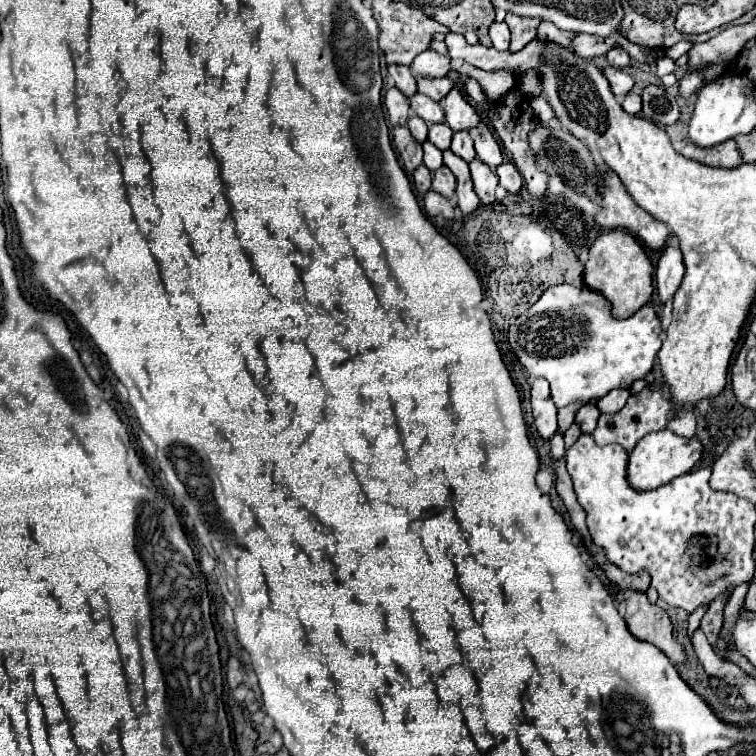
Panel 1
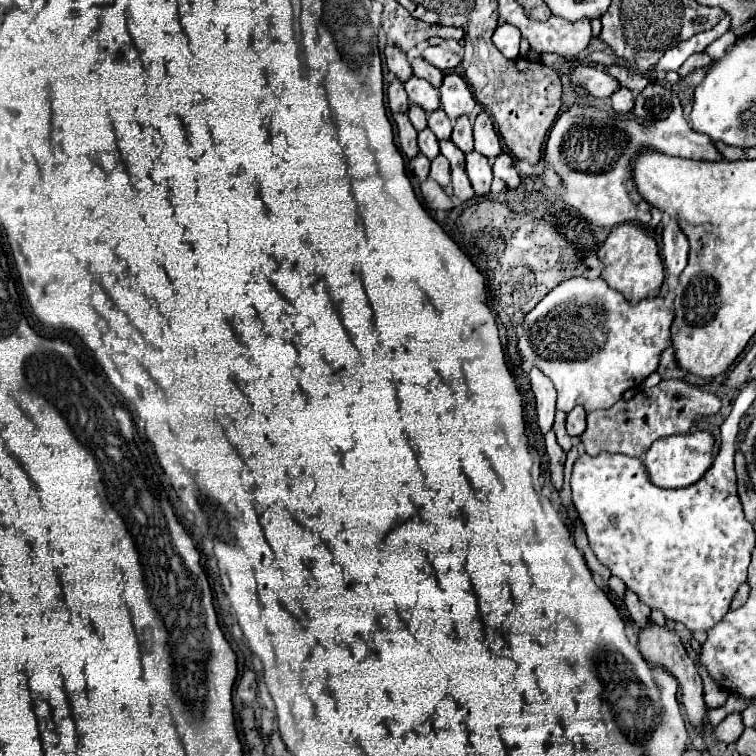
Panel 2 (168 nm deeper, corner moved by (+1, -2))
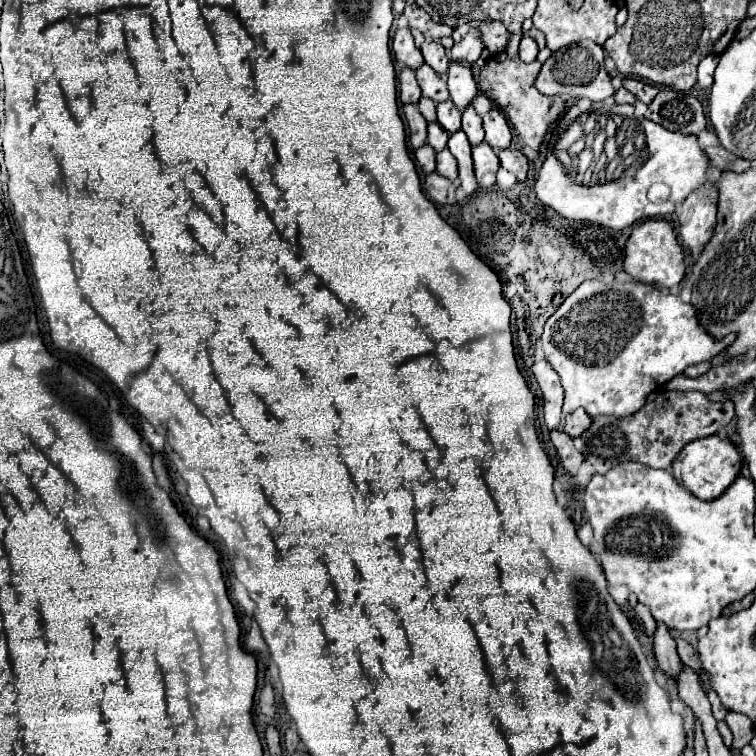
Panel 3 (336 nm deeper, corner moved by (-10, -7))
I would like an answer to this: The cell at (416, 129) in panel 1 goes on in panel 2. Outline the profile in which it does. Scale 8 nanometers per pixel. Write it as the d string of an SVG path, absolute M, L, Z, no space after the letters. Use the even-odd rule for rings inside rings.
M410 103L410 107L408 107L408 117L410 117L412 125L414 125L418 131L422 131L422 129L426 127L426 111L424 111L422 107L418 107L416 103Z

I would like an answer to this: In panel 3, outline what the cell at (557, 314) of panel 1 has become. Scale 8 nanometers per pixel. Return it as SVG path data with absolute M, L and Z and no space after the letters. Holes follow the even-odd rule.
M585 280L545 322L541 344L545 350L545 360L561 378L561 386L565 390L565 414L577 408L585 408L591 418L599 414L623 418L637 412L645 404L649 392L653 392L657 386L669 382L691 364L711 360L723 352L723 348L727 348L733 338L735 336L713 340L707 332L703 332L703 328L699 328L695 308L691 304L683 304L679 296L663 294L655 286L635 282L605 284L601 280Z

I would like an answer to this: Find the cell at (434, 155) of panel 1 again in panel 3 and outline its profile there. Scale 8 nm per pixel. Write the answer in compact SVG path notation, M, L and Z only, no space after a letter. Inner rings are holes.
M439 122L429 124L429 138L427 138L427 144L433 146L435 152L441 152L443 148L447 148L447 140L449 140L449 132L445 132Z

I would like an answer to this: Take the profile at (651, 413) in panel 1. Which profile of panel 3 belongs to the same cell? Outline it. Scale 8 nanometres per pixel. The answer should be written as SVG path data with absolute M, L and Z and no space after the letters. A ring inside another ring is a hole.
M669 390L627 418L595 416L591 428L581 436L585 442L583 456L599 474L605 474L621 462L641 462L651 468L667 468L687 442L715 434L721 426L727 426L733 416L735 404L731 400L711 402L703 392Z

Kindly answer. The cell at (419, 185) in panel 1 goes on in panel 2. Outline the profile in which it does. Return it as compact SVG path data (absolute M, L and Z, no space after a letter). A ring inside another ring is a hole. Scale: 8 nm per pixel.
M418 153L416 157L412 157L412 159L408 161L408 169L410 169L410 173L412 173L418 181L424 181L424 179L428 177L428 171L430 171L430 159L428 159L426 155Z

